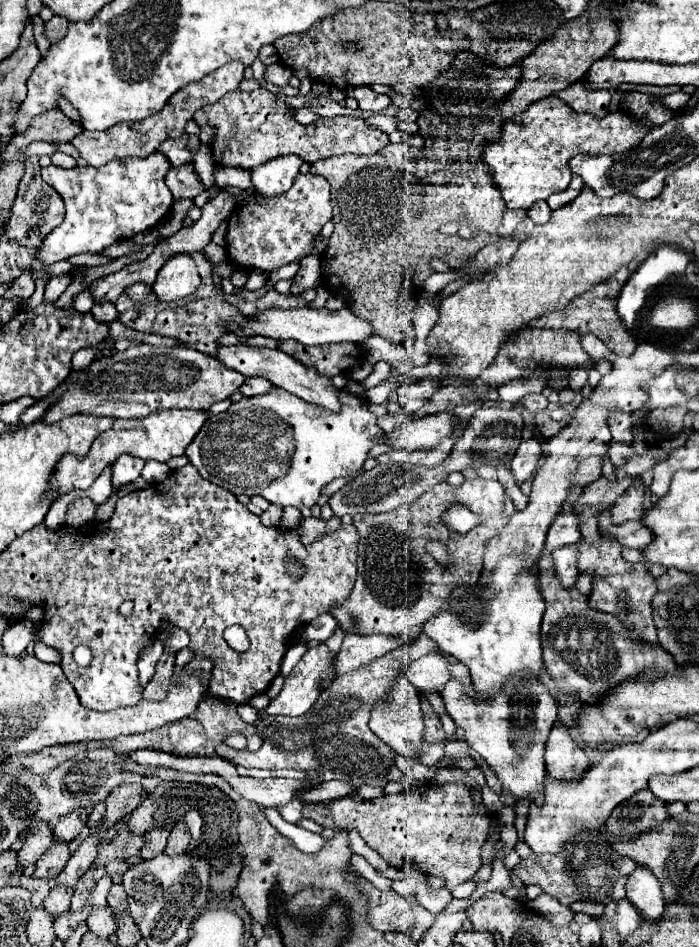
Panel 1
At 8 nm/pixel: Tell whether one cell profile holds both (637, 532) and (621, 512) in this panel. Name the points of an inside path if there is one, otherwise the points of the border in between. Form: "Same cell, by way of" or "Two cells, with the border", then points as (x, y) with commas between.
Two cells, with the border (609, 509), (611, 514), (611, 521), (614, 524), (618, 525), (625, 524), (629, 521), (642, 521)

